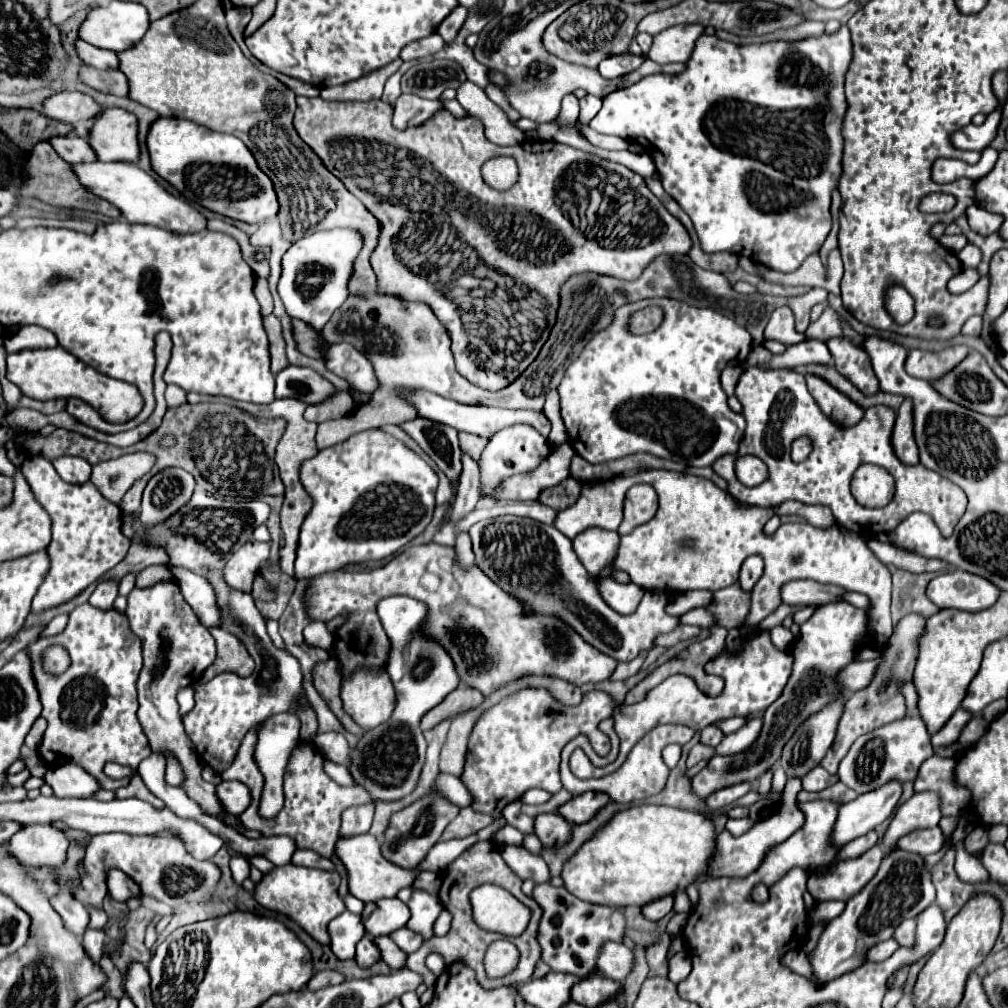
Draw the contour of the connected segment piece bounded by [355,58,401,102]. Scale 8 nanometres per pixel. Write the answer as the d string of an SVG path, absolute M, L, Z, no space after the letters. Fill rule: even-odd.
M397 58L395 62L391 62L391 64L375 70L375 72L371 72L371 74L355 80L355 100L365 102L365 100L381 98L381 94L383 94L383 84L385 84L387 76L393 74L393 72L397 72L399 66L401 66L401 60Z

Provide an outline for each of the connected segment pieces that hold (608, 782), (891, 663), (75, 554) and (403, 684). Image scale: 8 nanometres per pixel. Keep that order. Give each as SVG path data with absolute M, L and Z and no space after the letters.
M663 724L663 726L655 726L651 732L647 732L635 746L633 750L629 752L629 758L625 760L625 766L621 766L617 772L605 776L605 778L599 778L599 780L579 780L577 776L571 774L569 770L569 754L579 748L581 744L591 744L589 738L585 734L579 734L575 736L561 752L560 762L560 778L561 784L567 792L571 792L573 796L579 796L587 790L595 790L595 792L605 792L609 794L615 802L623 802L623 804L631 804L635 800L643 800L647 796L653 796L653 794L659 794L665 784L667 784L667 776L669 776L669 768L667 764L663 762L661 758L661 750L667 746L667 744L687 744L691 738L693 738L693 730L689 726L681 726L681 724Z
M909 614L905 616L893 636L889 638L889 646L887 646L887 656L885 656L885 662L879 666L877 670L877 676L873 678L873 682L855 692L843 706L843 714L841 714L841 720L839 720L839 726L837 726L837 736L827 752L827 756L821 760L821 766L829 772L829 774L837 774L837 768L839 768L839 762L841 758L847 754L847 750L851 748L851 744L863 736L863 734L869 734L871 730L879 728L879 726L885 726L889 722L895 722L899 718L905 716L905 700L901 696L901 692L897 690L897 682L899 680L911 680L913 678L913 668L915 668L915 660L917 660L917 636L923 632L923 626L925 626L925 618L919 616L919 614Z
M41 456L27 458L21 464L21 472L31 486L35 500L49 514L53 532L51 544L47 546L51 570L47 570L47 578L43 580L43 586L39 586L31 608L39 612L71 600L99 576L111 570L117 562L121 562L129 550L129 538L121 534L121 508L113 506L113 502L103 498L95 484L63 482L53 464Z
M389 596L377 604L377 614L391 640L385 668L397 690L397 706L385 724L361 736L357 748L351 750L349 770L355 782L363 786L373 800L399 800L417 788L425 764L427 744L419 720L457 688L459 676L455 674L455 662L451 662L443 646L423 632L423 622L429 614L427 604L415 598L411 600L409 596Z

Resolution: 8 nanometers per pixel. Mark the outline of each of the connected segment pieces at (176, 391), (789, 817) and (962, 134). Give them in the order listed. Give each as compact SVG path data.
M169 384L169 386L167 386L165 400L167 400L167 404L169 404L171 408L175 408L175 406L181 406L181 404L185 404L185 402L187 402L187 398L185 398L185 392L183 392L179 386L175 386L175 384Z
M799 778L787 780L785 790L779 798L779 808L775 814L753 824L753 828L741 836L733 836L729 830L723 830L717 836L717 854L715 854L715 862L711 866L711 876L717 878L717 876L749 876L749 874L753 874L763 864L763 858L769 854L769 850L773 846L779 846L779 842L787 840L791 834L801 830L805 818L799 808L799 800L797 800L799 790L803 790Z
M995 110L993 114L987 116L987 120L981 126L969 124L969 126L957 130L951 140L961 150L977 150L977 152L983 152L993 142L995 134L997 134L999 120L1001 120L1001 114L999 114L999 110Z

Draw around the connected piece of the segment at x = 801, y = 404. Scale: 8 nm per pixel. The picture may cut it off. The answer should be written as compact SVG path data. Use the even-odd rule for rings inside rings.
M749 366L739 378L735 396L743 406L743 416L747 420L745 436L739 446L741 454L755 454L769 466L769 478L765 484L755 488L745 488L735 476L735 456L725 454L715 460L713 470L727 480L729 494L751 506L775 508L785 500L797 500L803 504L821 504L831 508L839 526L857 532L857 534L891 534L903 518L911 512L929 512L943 536L953 534L959 518L965 514L967 496L965 492L941 478L937 472L927 470L925 466L905 466L891 444L891 434L895 426L895 410L889 406L871 406L865 410L865 416L853 426L835 424L827 418L817 406L815 398L809 394L805 376L791 368L761 368ZM797 438L809 438L813 444L811 454L803 462L791 460L791 444ZM861 464L877 464L889 470L895 478L895 496L885 508L865 508L855 502L849 482L853 472Z

